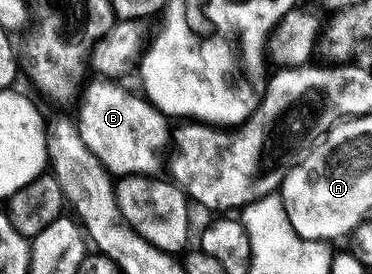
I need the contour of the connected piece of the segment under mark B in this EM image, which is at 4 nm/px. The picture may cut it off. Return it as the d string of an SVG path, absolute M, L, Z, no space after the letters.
M102 76L96 80L98 82L90 90L88 87L80 95L76 107L75 121L79 136L83 136L83 144L91 148L99 164L114 176L156 175L156 170L163 166L161 153L164 150L166 153L171 142L171 126L168 126L166 115L149 103L148 98L124 90L116 81Z

